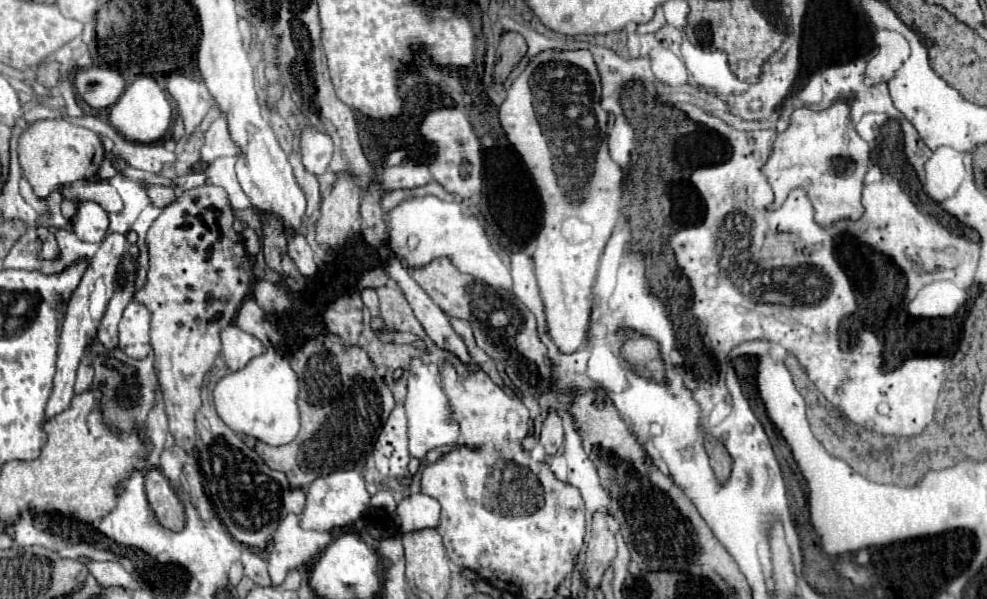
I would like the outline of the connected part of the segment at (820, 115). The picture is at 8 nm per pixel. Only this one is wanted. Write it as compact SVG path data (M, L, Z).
M835 101L835 105L825 111L795 109L789 127L775 137L771 155L761 167L761 173L775 193L775 199L767 209L779 209L789 191L803 189L815 207L815 221L821 227L831 227L841 219L857 221L863 215L861 189L867 167L869 145L857 135L845 101Z

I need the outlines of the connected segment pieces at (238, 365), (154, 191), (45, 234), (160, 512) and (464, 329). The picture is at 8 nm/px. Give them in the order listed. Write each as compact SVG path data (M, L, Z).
M235 325L223 329L221 341L223 341L223 359L231 371L243 369L247 361L259 357L265 351L265 345L257 337L237 329Z
M149 185L149 197L151 197L151 203L155 205L155 207L167 207L167 205L171 205L171 201L175 201L175 197L177 197L177 193L175 193L175 189L173 187L161 187L161 185Z
M37 227L37 235L39 235L41 243L43 243L39 259L55 259L55 257L59 257L59 245L55 241L55 235L45 227Z
M151 469L145 477L145 489L159 523L171 531L181 531L185 525L185 507L169 479L165 479L157 469Z
M449 317L453 329L461 335L461 337L473 337L473 331L471 331L471 325L469 321L463 321L463 319L457 319L457 317Z

